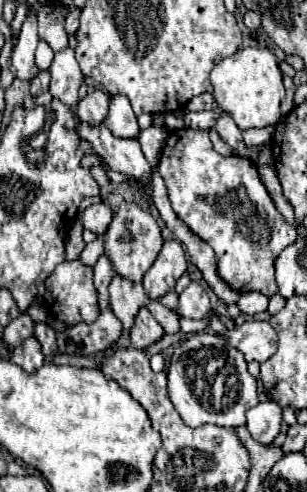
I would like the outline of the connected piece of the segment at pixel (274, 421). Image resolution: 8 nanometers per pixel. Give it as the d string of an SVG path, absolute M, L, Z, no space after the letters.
M273 400L259 402L257 406L247 410L247 430L253 440L261 444L271 444L273 438L281 432L281 406Z

